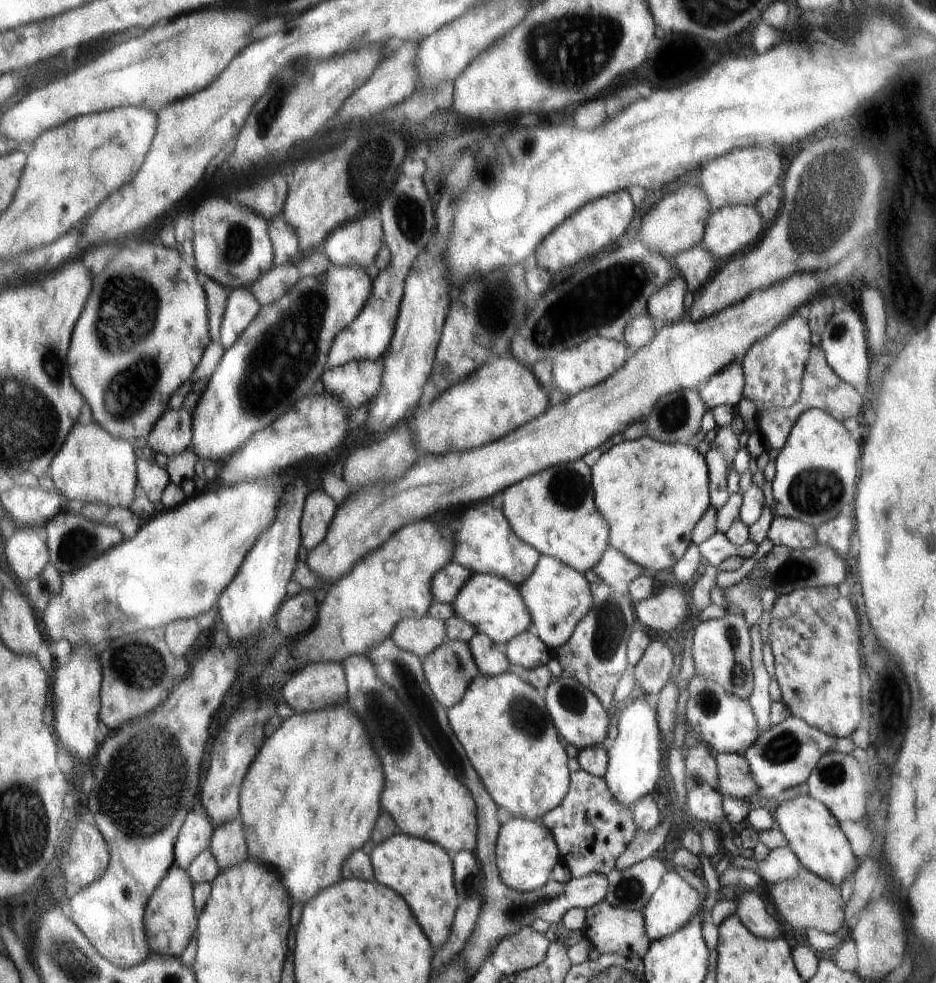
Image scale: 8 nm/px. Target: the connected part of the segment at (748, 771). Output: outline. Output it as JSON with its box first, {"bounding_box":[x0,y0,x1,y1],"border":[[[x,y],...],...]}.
{"bounding_box":[715,753,760,799],"border":[[[734,753],[715,754],[717,762],[717,790],[722,796],[735,799],[750,798],[760,792],[752,768],[745,755]]]}

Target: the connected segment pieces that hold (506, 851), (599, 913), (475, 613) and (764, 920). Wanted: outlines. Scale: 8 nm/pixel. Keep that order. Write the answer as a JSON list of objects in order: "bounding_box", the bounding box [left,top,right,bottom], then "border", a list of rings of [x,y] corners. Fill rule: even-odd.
[{"bounding_box":[495,817,558,891],"border":[[[513,817],[501,826],[495,846],[497,869],[502,882],[511,889],[526,891],[541,889],[556,862],[558,862],[558,848],[551,830],[540,821]]]},{"bounding_box":[581,900,652,960],"border":[[[605,900],[585,909],[585,923],[581,932],[601,955],[617,954],[627,959],[638,957],[644,960],[652,941],[647,935],[645,920],[640,911],[613,907]]]},{"bounding_box":[451,573,533,647],"border":[[[473,573],[451,605],[456,617],[470,623],[476,633],[486,634],[492,642],[502,647],[517,634],[524,633],[532,627],[533,619],[520,594],[520,586],[508,582],[500,575]]]},{"bounding_box":[735,890,790,939],"border":[[[746,890],[736,900],[735,913],[741,922],[755,935],[763,939],[775,939],[788,933],[790,929],[768,914],[764,898],[757,890]]]}]

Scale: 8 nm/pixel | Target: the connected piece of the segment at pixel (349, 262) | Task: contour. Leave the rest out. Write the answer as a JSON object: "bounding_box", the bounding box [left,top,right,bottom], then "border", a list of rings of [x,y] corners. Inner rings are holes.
{"bounding_box":[324,214,383,270],"border":[[[378,214],[364,215],[334,229],[325,240],[324,254],[332,266],[355,266],[365,270],[375,262],[383,243],[381,219]]]}

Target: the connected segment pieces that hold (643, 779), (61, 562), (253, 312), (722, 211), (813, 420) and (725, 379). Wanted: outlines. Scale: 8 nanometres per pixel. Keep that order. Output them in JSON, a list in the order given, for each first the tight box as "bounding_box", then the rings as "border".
[{"bounding_box":[603,691,663,810],"border":[[[638,691],[620,709],[615,711],[618,736],[606,743],[607,771],[603,778],[615,798],[630,810],[648,795],[654,794],[663,766],[661,734],[657,714]]]},{"bounding_box":[42,511,124,575],"border":[[[62,511],[53,521],[44,525],[44,528],[46,530],[42,532],[50,549],[51,561],[63,575],[73,573],[78,568],[81,569],[92,559],[104,554],[108,549],[119,545],[124,540],[119,528],[105,525],[102,521],[94,522],[82,515],[73,515],[66,511]]]},{"bounding_box":[220,287,261,352],"border":[[[248,287],[229,290],[221,320],[220,344],[225,352],[252,324],[261,306]]]},{"bounding_box":[700,205,762,262],"border":[[[724,205],[720,209],[712,210],[705,230],[704,240],[700,243],[713,256],[716,262],[725,261],[734,256],[734,252],[742,252],[746,246],[754,244],[762,230],[762,217],[755,205]]]},{"bounding_box":[771,408,860,529],"border":[[[811,408],[798,417],[775,465],[771,485],[776,516],[796,519],[817,529],[854,502],[860,476],[860,446],[842,426],[842,420],[822,409]]]},{"bounding_box":[698,360,745,410],"border":[[[742,360],[734,361],[728,369],[714,375],[698,389],[707,410],[723,404],[738,405],[743,397],[745,374]]]}]

